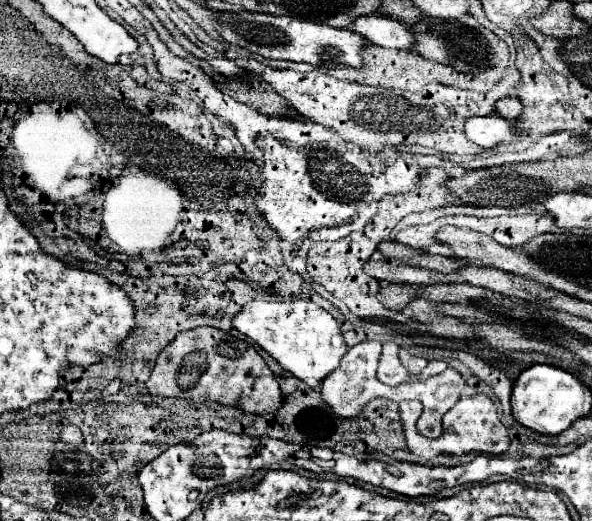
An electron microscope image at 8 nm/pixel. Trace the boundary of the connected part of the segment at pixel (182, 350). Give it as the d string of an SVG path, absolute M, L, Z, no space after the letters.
M208 325L178 333L176 339L164 347L148 379L148 391L152 395L184 397L188 401L216 401L260 415L276 411L282 401L278 381L260 353L246 341Z

